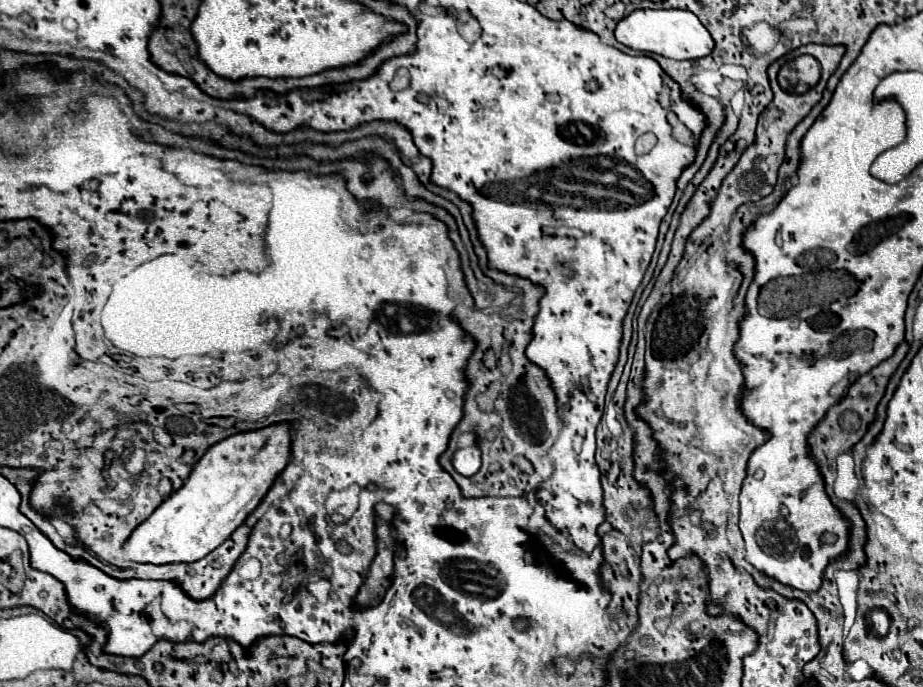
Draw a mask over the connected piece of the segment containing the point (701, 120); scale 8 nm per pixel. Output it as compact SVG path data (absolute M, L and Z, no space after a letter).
M683 102L681 116L683 116L683 122L687 124L687 128L689 128L695 136L701 134L701 130L705 128L705 116L703 116L703 112L697 112L697 110L691 108L687 102Z

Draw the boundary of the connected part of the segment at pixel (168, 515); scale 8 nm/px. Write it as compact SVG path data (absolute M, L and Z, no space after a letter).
M273 424L255 432L241 432L211 446L195 464L185 484L141 522L123 544L125 562L173 564L197 562L221 546L237 526L257 508L291 454L291 426Z

